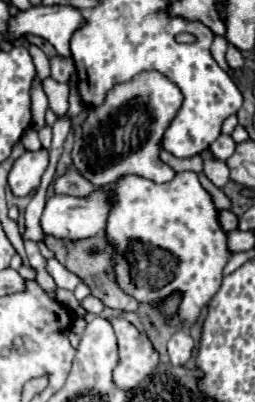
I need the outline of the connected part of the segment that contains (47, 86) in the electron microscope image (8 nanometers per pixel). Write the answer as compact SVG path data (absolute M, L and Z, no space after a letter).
M46 78L44 82L44 92L50 98L50 104L66 104L68 102L68 88L52 88L58 86L58 82L54 82L52 78Z

